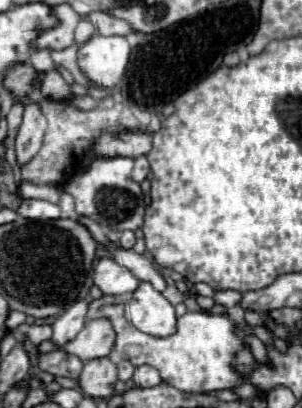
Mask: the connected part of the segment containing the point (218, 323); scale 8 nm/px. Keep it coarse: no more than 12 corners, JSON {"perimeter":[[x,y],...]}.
{"perimeter":[[125,296],[89,300],[113,350],[183,392],[233,388],[245,346],[225,316],[185,312],[167,338],[123,316]]}

